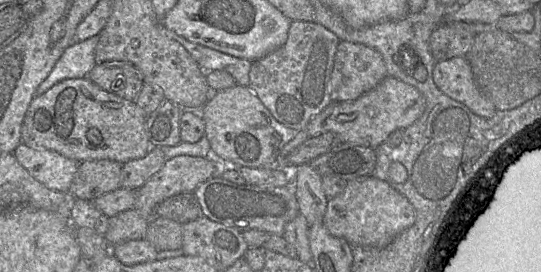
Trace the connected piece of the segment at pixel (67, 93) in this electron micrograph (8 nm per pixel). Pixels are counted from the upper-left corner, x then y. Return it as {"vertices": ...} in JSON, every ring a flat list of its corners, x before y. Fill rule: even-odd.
{"vertices":[[87,77,62,80,42,95,35,96,23,120,21,141,34,149,55,151,77,163,110,160,124,164,145,157,151,148,147,137,147,116,136,102,101,89]]}

